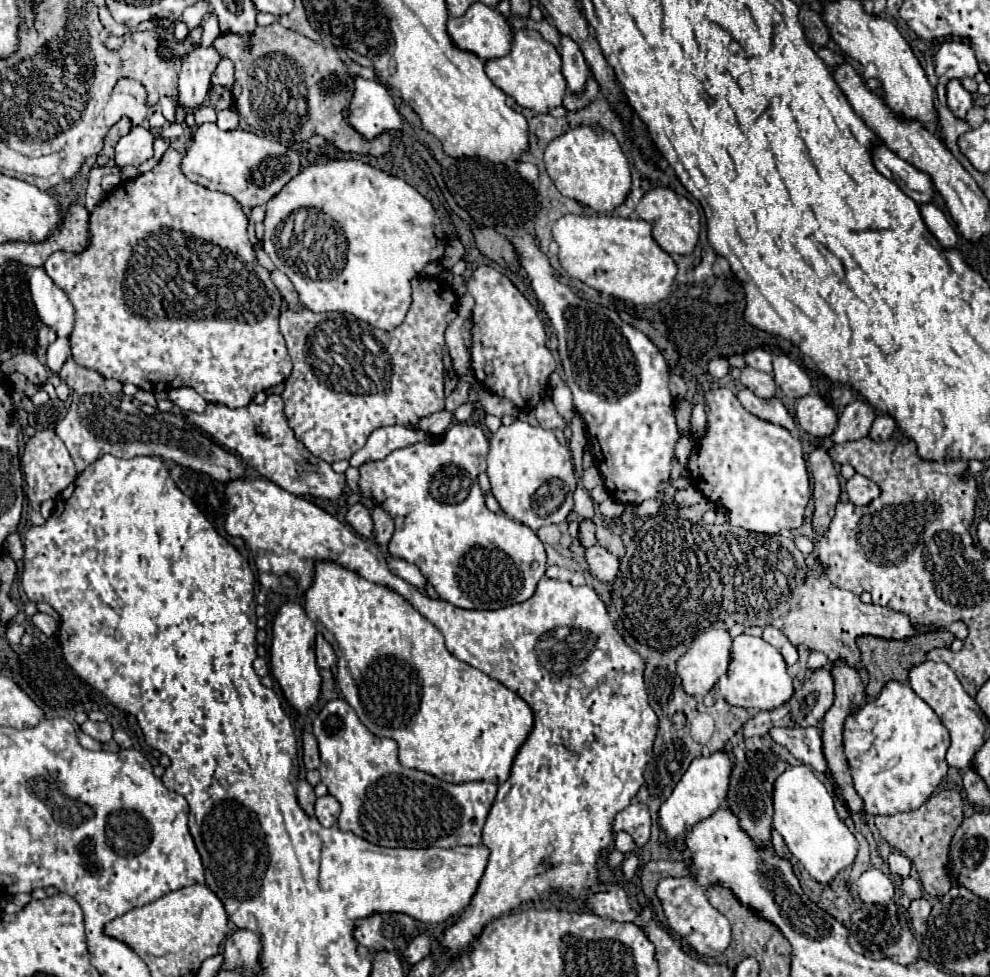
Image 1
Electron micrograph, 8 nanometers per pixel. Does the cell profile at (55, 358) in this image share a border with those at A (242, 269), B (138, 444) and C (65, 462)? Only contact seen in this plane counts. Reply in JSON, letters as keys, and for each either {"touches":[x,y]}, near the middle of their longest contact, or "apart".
{"A":{"touches":[70,346]},"B":{"touches":[63,363]},"C":"apart"}

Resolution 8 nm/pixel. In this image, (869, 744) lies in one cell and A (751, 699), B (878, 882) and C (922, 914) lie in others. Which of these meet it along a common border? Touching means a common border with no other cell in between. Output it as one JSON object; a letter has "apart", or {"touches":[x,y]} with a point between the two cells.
{"A":"apart","B":"apart","C":"apart"}

